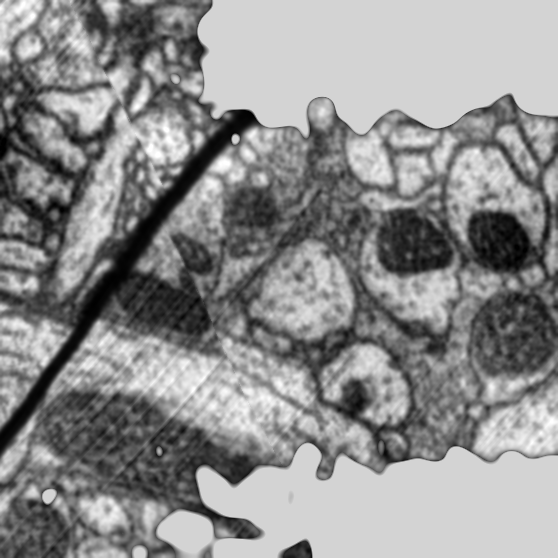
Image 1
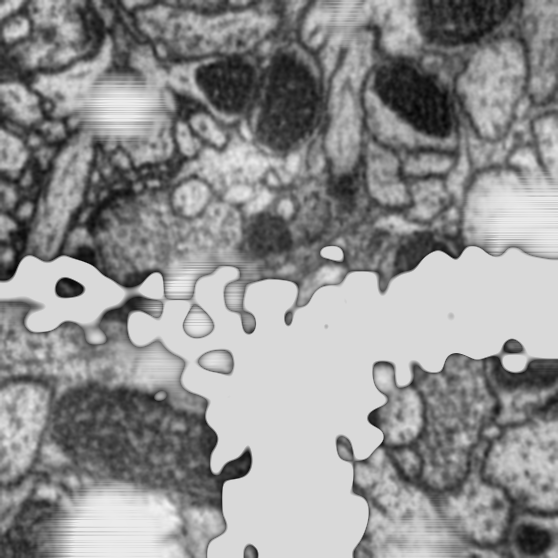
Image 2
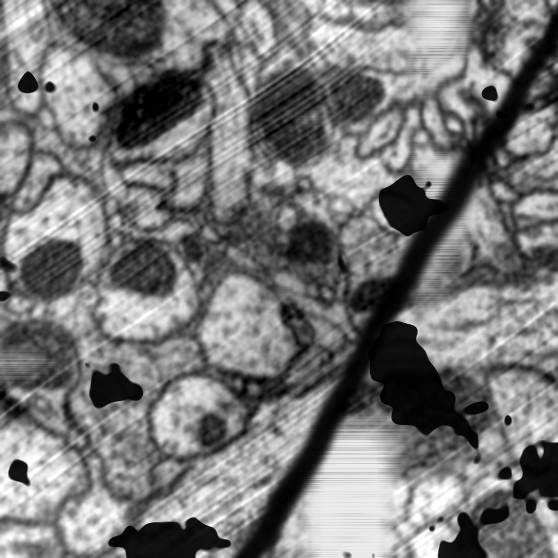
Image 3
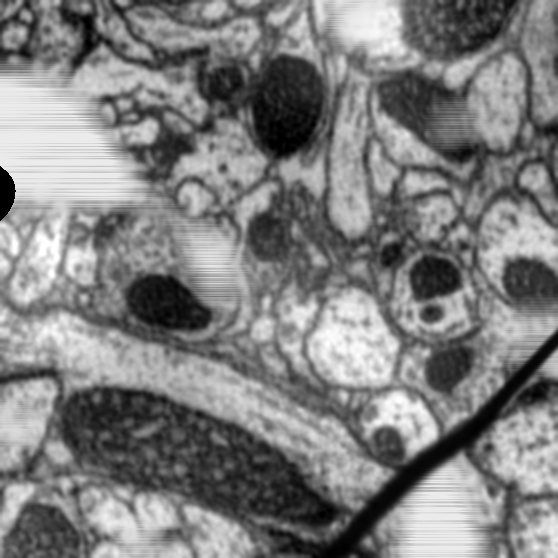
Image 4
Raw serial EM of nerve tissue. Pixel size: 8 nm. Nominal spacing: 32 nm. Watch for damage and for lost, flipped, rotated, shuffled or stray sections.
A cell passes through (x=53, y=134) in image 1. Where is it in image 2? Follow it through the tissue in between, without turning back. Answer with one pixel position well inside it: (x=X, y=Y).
(x=14, y=100)

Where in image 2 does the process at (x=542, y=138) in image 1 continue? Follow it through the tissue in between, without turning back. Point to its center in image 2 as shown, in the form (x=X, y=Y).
(x=554, y=143)

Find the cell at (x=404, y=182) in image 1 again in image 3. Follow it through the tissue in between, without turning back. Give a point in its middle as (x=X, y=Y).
(x=141, y=206)

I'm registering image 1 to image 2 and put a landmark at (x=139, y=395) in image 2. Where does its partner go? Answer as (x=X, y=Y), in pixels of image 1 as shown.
(x=135, y=399)

